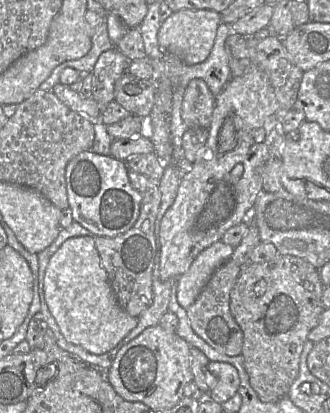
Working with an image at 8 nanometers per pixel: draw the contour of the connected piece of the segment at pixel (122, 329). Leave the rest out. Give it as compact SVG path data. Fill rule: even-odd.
M93 236L67 239L50 257L44 275L44 297L63 337L90 353L100 355L113 349L138 323L118 304Z

